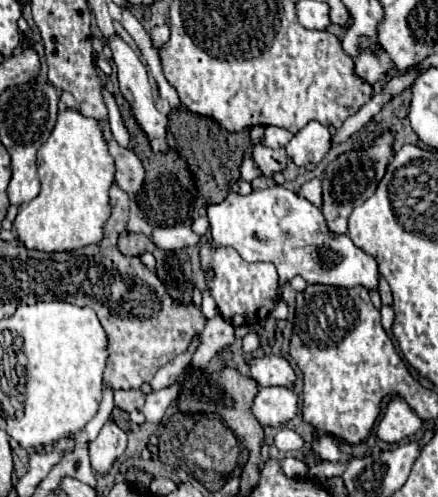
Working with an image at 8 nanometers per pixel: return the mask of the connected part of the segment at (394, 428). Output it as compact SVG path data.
M393 396L385 404L385 410L377 426L377 436L387 444L395 444L403 438L413 436L419 428L421 418L413 412L413 408L399 396Z

